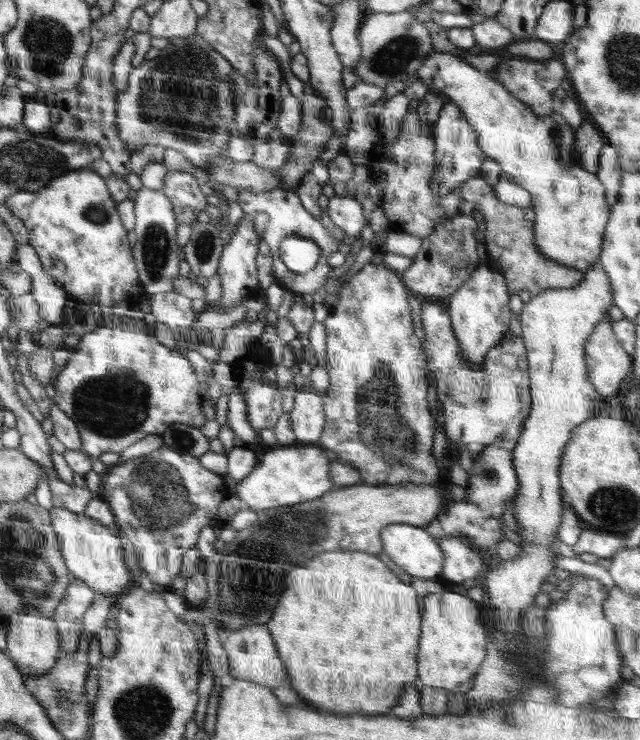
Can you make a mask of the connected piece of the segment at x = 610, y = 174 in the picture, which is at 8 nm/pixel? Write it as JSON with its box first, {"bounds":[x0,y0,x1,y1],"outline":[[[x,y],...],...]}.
{"bounds":[595,143,621,208],"outline":[[[607,143],[600,153],[599,169],[595,174],[604,185],[609,208],[617,201],[617,194],[621,185],[619,157],[616,147]]]}

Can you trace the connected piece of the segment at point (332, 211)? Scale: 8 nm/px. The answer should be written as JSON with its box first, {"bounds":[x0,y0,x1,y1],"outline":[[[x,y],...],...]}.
{"bounds":[327,195,369,236],"outline":[[[334,195],[328,199],[327,212],[334,224],[345,234],[356,236],[364,226],[369,225],[368,217],[364,216],[362,205],[355,197]]]}

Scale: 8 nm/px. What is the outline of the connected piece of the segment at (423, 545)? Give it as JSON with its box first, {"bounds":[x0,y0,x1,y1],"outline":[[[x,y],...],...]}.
{"bounds":[381,524,444,579],"outline":[[[394,524],[381,530],[382,548],[390,560],[412,577],[440,579],[444,555],[439,542],[424,528]]]}

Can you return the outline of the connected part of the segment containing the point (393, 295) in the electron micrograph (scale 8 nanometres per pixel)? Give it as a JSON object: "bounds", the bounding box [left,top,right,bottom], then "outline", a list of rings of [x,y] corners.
{"bounds":[316,263,440,485],"outline":[[[373,263],[365,264],[350,281],[343,285],[339,293],[339,300],[330,308],[329,317],[322,322],[326,329],[326,367],[329,374],[330,386],[323,394],[323,404],[326,424],[324,425],[322,436],[316,444],[324,450],[332,450],[336,454],[336,461],[342,464],[354,466],[361,474],[358,485],[401,485],[402,483],[412,483],[415,485],[438,485],[440,484],[440,470],[436,459],[432,457],[434,444],[434,418],[428,406],[428,387],[431,371],[428,369],[428,359],[424,353],[423,343],[414,334],[414,324],[410,316],[411,307],[407,299],[408,288],[401,281],[401,276],[396,274],[385,265],[378,267]]]}

